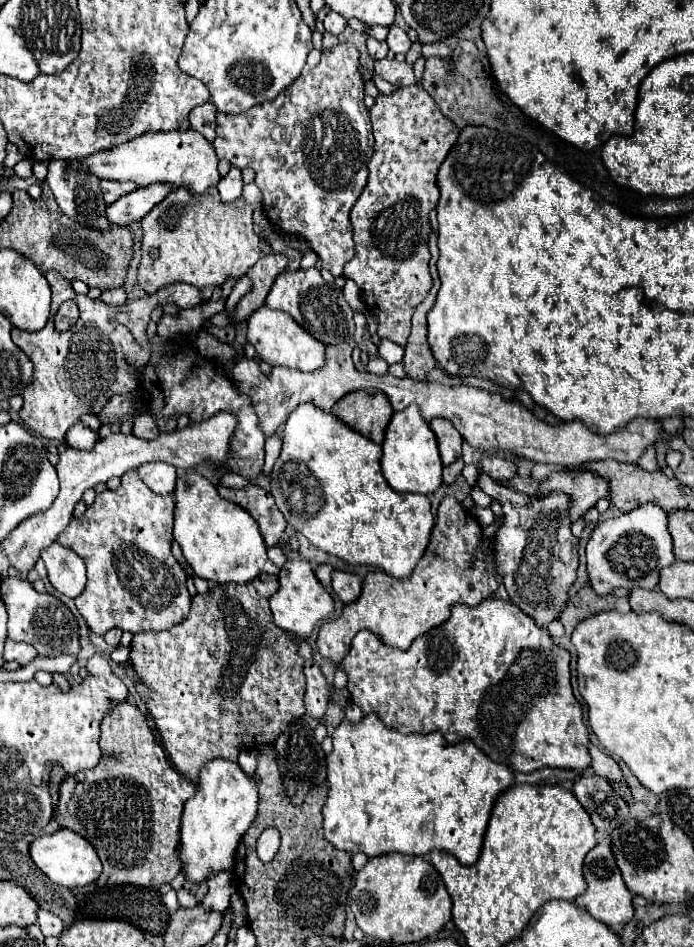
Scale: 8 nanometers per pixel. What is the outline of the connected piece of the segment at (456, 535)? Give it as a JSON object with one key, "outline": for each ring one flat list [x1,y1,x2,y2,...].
{"outline":[[447,496,439,504,431,542,413,574,405,580,395,580,385,572,367,574,361,596,343,608,339,620,327,620,321,626,317,634,319,654,335,666,341,666,341,660,349,652,351,640,359,630,377,634,387,646,407,650,415,638,449,618,451,604,477,606,491,598,497,590,497,578,491,564,485,564,485,552,491,552,491,542,481,540,481,528,475,514]]}

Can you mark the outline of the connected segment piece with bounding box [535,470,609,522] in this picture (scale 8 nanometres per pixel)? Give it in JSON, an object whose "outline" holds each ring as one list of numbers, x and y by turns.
{"outline":[[561,470,553,472,547,480,543,480,537,488,535,496,545,496,551,492,565,492,571,500,569,518,577,522,595,502,609,492,609,484,587,470]]}

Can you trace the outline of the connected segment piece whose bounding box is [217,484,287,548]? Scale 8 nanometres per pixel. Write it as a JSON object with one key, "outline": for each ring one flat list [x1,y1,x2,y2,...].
{"outline":[[249,484,245,488,219,486,217,490,223,498,237,502,255,518,267,548,277,546,283,540,283,532,287,528,287,522,285,522,285,518,281,518,281,512,277,510,275,500,269,490,265,490,257,484]]}

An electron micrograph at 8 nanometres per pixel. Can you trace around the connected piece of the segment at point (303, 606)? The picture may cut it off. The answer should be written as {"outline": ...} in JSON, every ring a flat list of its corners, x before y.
{"outline":[[287,560,285,566,279,572,279,590,277,594,269,600,271,602,271,612,275,616,275,624,285,630,295,634,297,638,307,638,313,628,327,620,333,614,333,598,331,594,319,584,315,578,309,562,305,560]]}

